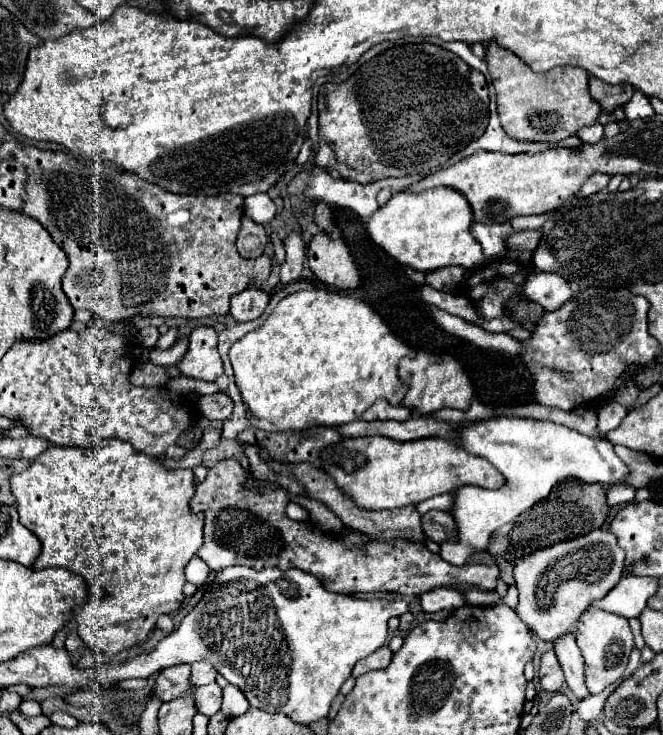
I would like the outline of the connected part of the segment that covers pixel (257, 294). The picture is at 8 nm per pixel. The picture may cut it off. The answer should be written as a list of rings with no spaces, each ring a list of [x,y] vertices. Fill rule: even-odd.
[[[249,287],[231,297],[231,317],[235,321],[253,321],[259,319],[269,303],[269,293],[257,287]]]

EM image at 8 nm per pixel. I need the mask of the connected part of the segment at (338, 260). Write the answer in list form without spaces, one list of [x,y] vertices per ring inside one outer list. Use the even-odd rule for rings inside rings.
[[[317,233],[307,249],[307,261],[317,279],[335,289],[355,289],[361,283],[349,247],[339,239],[333,241],[327,233]]]

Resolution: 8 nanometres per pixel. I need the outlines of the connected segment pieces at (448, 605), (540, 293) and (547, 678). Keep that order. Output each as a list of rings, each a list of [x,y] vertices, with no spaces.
[[[441,587],[441,589],[433,589],[421,595],[421,607],[427,613],[435,613],[441,609],[447,611],[457,611],[463,605],[467,605],[467,599],[461,591],[451,589],[451,587]]]
[[[535,271],[525,281],[525,297],[539,303],[543,309],[555,309],[561,307],[569,297],[571,289],[565,277],[557,277],[557,273],[541,273]]]
[[[553,649],[541,655],[539,677],[541,677],[541,689],[543,691],[557,691],[565,683],[563,671],[559,667],[559,661],[557,661],[557,655],[555,655]]]

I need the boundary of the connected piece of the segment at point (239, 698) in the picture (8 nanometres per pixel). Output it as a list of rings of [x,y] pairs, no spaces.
[[[227,685],[223,691],[223,705],[221,705],[221,713],[225,717],[239,717],[249,709],[249,701],[245,699],[245,695],[239,691],[239,687],[235,685]]]

